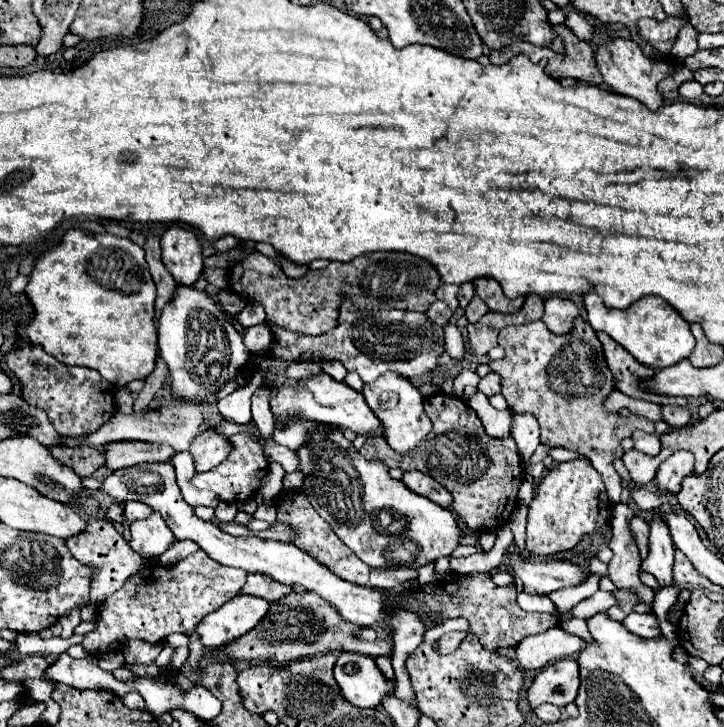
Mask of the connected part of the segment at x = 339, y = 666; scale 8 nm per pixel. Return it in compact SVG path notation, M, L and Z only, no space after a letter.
M340 654L333 674L336 682L340 680L338 686L344 698L362 708L380 706L380 700L392 688L392 684L384 680L382 672L378 672L374 658L366 654Z

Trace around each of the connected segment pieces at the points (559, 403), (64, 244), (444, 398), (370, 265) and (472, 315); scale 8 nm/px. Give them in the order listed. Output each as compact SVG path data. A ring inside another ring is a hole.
M580 316L574 320L574 328L564 334L552 334L542 322L530 322L524 326L508 326L498 334L498 344L506 350L506 358L488 362L492 372L502 378L502 394L508 408L516 414L532 414L540 424L540 440L548 448L566 448L580 456L586 456L592 466L602 474L608 498L616 506L620 502L622 480L612 466L612 460L624 454L620 443L634 430L654 432L654 422L632 416L620 418L616 412L606 412L602 400L614 390L612 372L606 366L602 346L596 332ZM550 380L592 380L592 394L562 394L552 390Z
M68 230L64 240L48 252L42 252L34 260L34 270L26 286L26 298L34 310L28 324L28 338L32 344L40 344L50 356L68 366L94 368L110 384L126 386L132 380L146 378L154 370L158 356L158 332L152 324L156 286L148 276L148 264L144 250L128 238L114 236L110 232L96 234L88 230Z
M438 392L426 398L424 412L430 416L434 428L424 438L424 444L416 448L416 452L400 456L388 448L388 442L384 438L380 438L366 440L360 454L366 460L384 462L386 468L400 468L402 472L418 470L432 476L452 494L454 500L450 508L468 524L468 528L480 532L504 526L516 508L516 494L524 480L522 458L518 454L514 438L492 440L484 432L476 412L464 400L446 392Z
M254 250L242 264L238 264L230 270L230 288L234 292L238 292L244 298L250 298L250 302L262 304L266 310L268 322L278 324L278 326L292 330L296 334L302 334L302 336L320 336L320 334L336 328L338 310L346 298L352 298L352 302L358 310L400 308L400 310L426 312L434 302L434 292L438 286L440 286L440 276L426 260L420 260L420 258L402 254L402 252L372 252L372 254L364 254L348 264L330 262L322 270L308 270L302 278L288 278L270 258L266 258L264 254Z
M474 296L472 302L464 308L464 316L468 322L478 322L486 312L488 312L488 306L478 296Z

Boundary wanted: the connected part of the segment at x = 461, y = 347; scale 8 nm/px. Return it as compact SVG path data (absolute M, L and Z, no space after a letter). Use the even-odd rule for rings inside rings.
M446 322L444 324L444 334L446 334L446 352L452 356L452 358L464 358L466 354L466 342L460 334L460 330L456 328L456 324L452 322Z

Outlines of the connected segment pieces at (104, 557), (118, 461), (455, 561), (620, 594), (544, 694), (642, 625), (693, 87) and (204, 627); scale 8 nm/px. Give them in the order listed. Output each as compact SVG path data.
M88 520L92 532L88 536L76 536L76 540L66 540L70 552L78 556L80 562L96 566L96 580L92 580L92 600L106 600L112 596L132 574L144 568L144 560L130 550L130 544L112 528L112 524L104 524L104 520Z
M112 442L104 444L106 468L120 470L126 466L136 466L144 462L166 462L172 458L174 450L166 444L148 444L148 442Z
M504 526L502 528L502 534L498 534L492 550L452 558L450 559L450 571L463 575L474 573L490 574L490 572L494 572L502 564L504 554L506 554L508 546L512 544L512 540L514 540L512 538L512 530L508 526Z
M614 590L614 592L612 592L612 596L616 598L618 608L620 608L620 610L624 610L624 612L632 612L632 606L634 606L634 604L638 604L638 600L636 600L636 596L632 596L632 592Z
M564 658L560 662L554 662L550 666L546 666L536 678L534 682L530 684L528 688L528 704L532 708L538 708L542 704L554 704L554 706L560 706L564 708L568 702L574 702L576 694L578 694L578 686L580 686L580 666L576 660L572 658Z
M628 614L624 620L622 620L622 626L640 636L640 638L656 638L660 636L660 628L658 628L658 620L654 614Z
M688 80L680 86L680 96L682 98L698 98L702 94L702 84L698 84L696 80Z
M234 596L224 608L208 614L198 628L198 640L204 648L222 648L248 634L268 614L268 602L256 596Z

